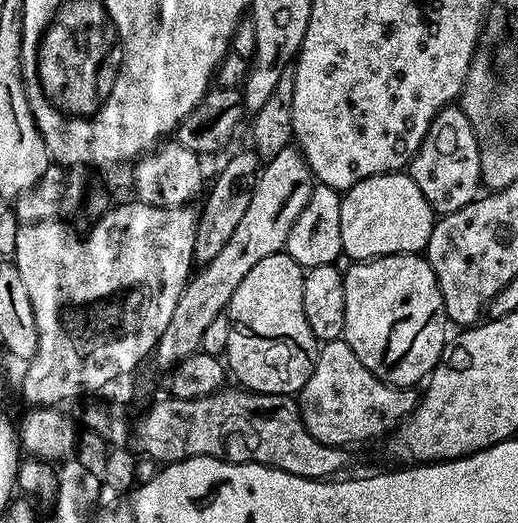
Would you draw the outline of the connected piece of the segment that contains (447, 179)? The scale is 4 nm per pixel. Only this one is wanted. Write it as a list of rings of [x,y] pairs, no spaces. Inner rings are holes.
[[[459,105],[445,106],[431,122],[419,152],[408,165],[408,173],[422,189],[433,213],[443,216],[475,201],[481,189],[480,136]]]

